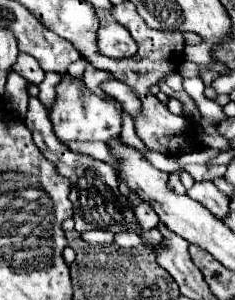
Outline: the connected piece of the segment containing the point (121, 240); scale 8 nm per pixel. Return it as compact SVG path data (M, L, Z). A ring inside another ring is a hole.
M132 229L116 234L114 242L120 247L134 247L142 244L141 237Z

